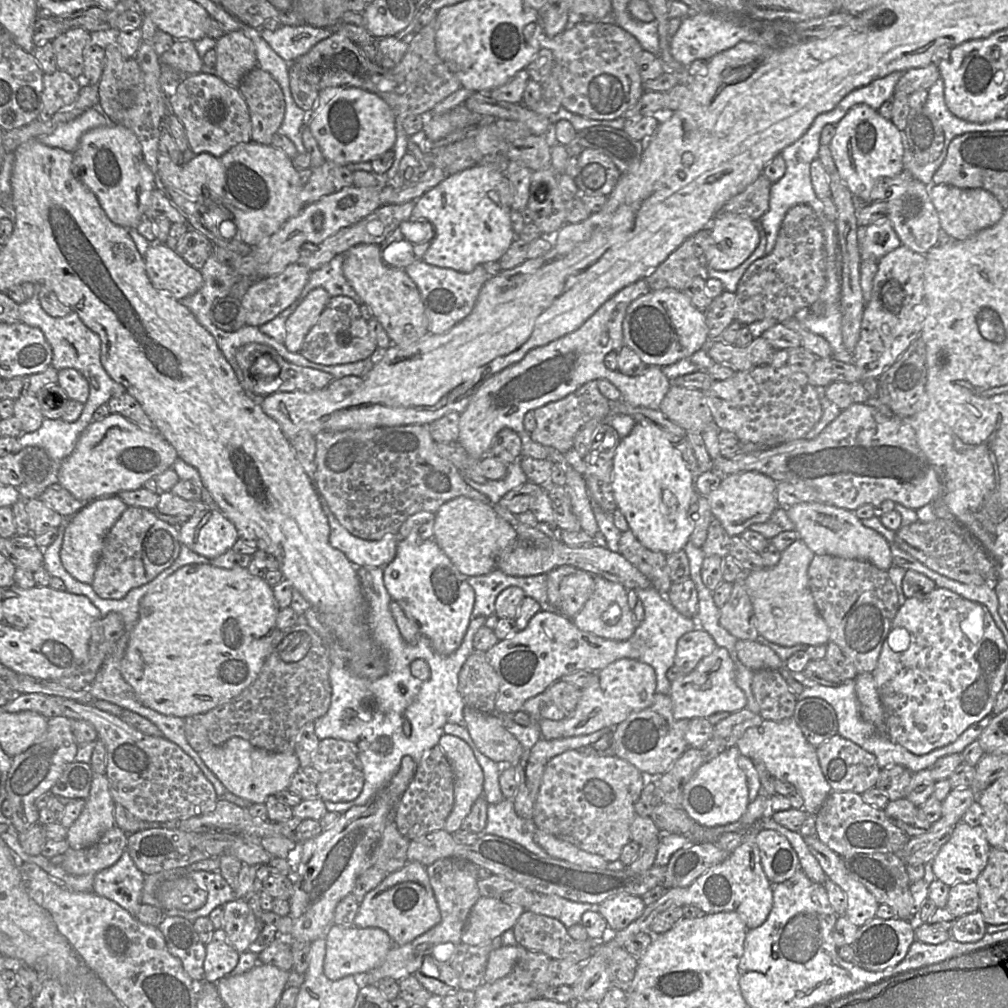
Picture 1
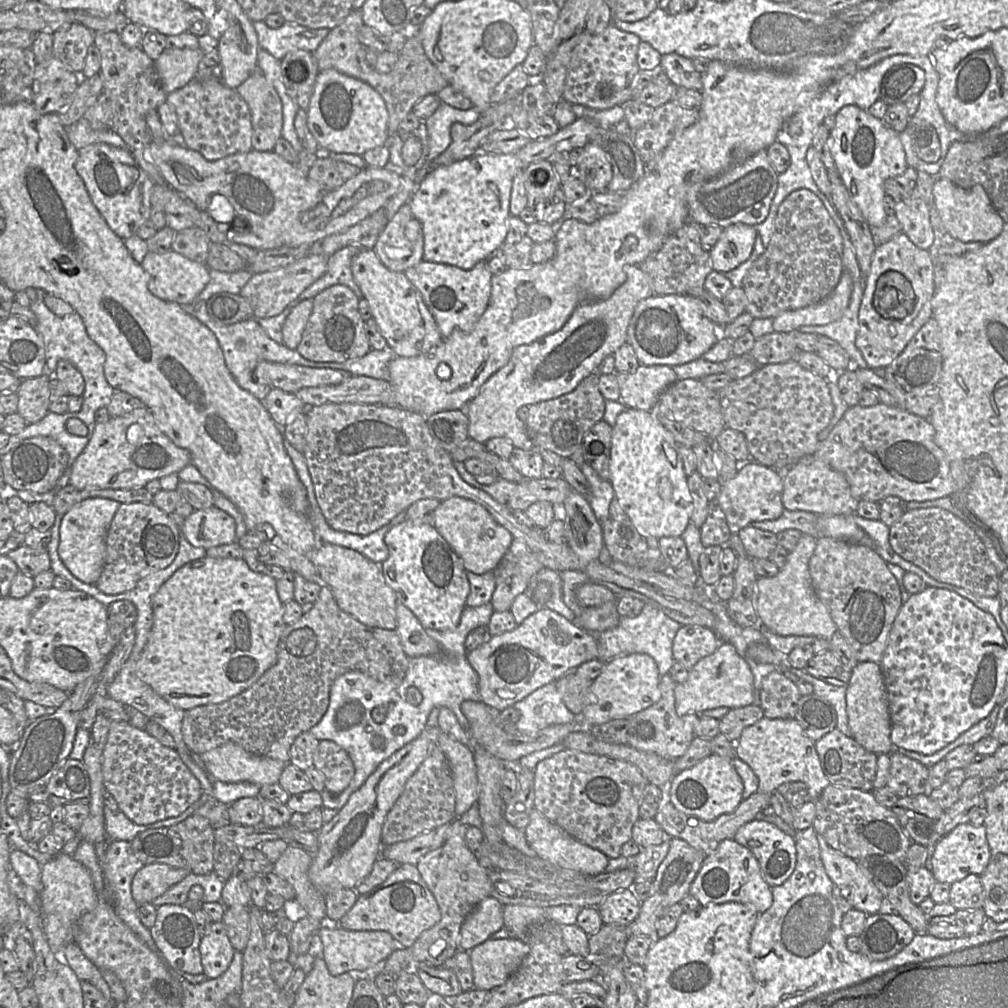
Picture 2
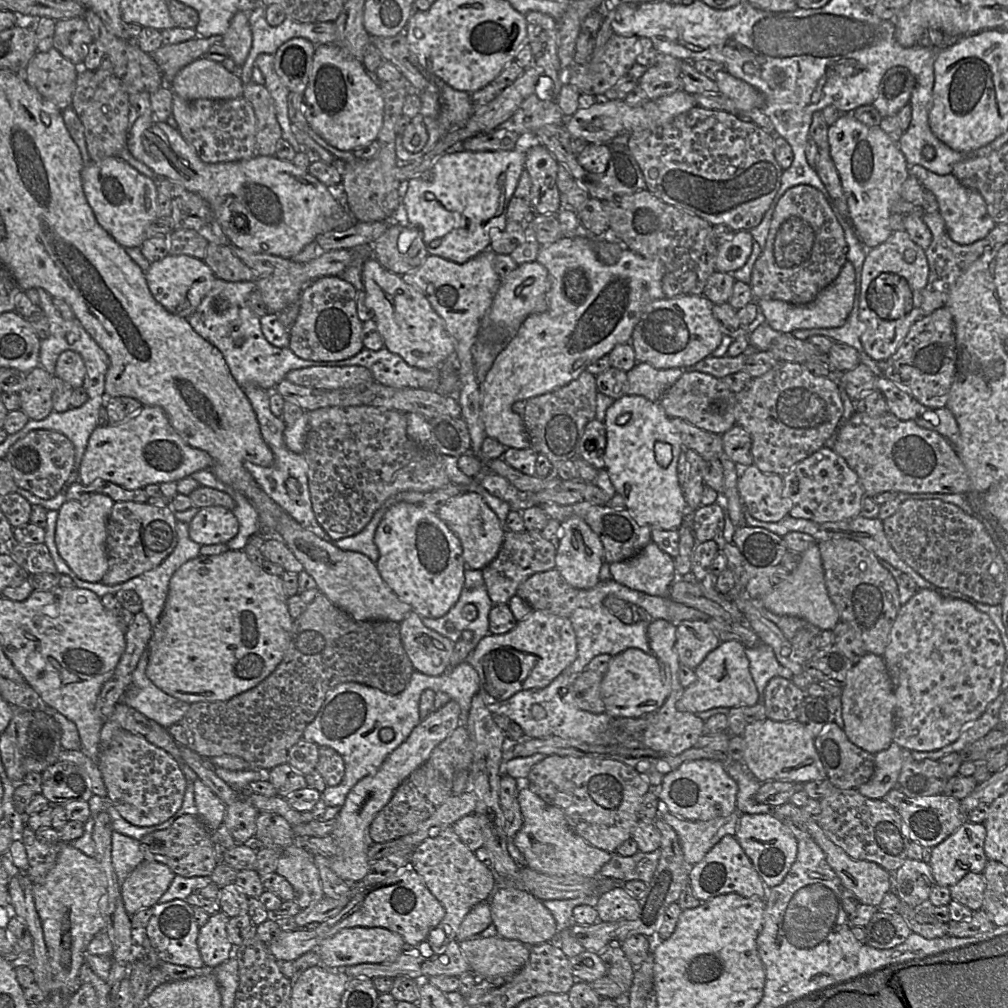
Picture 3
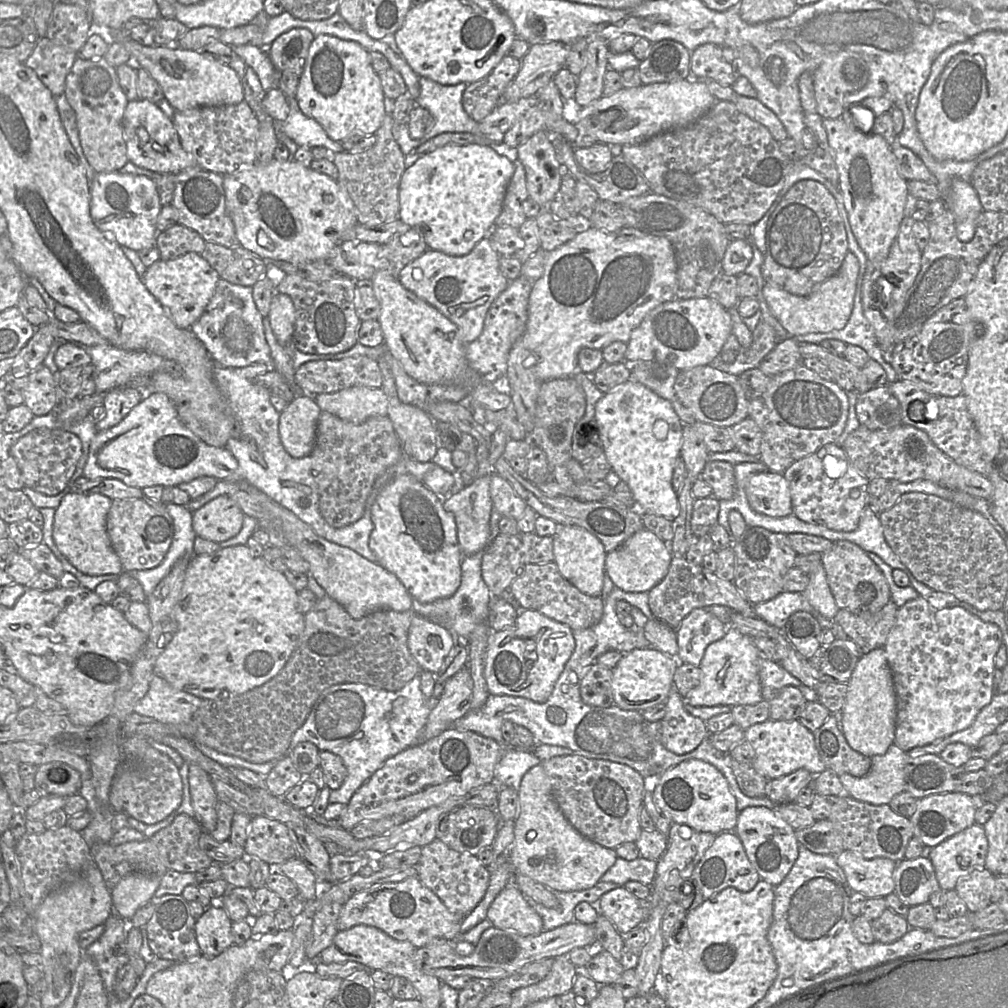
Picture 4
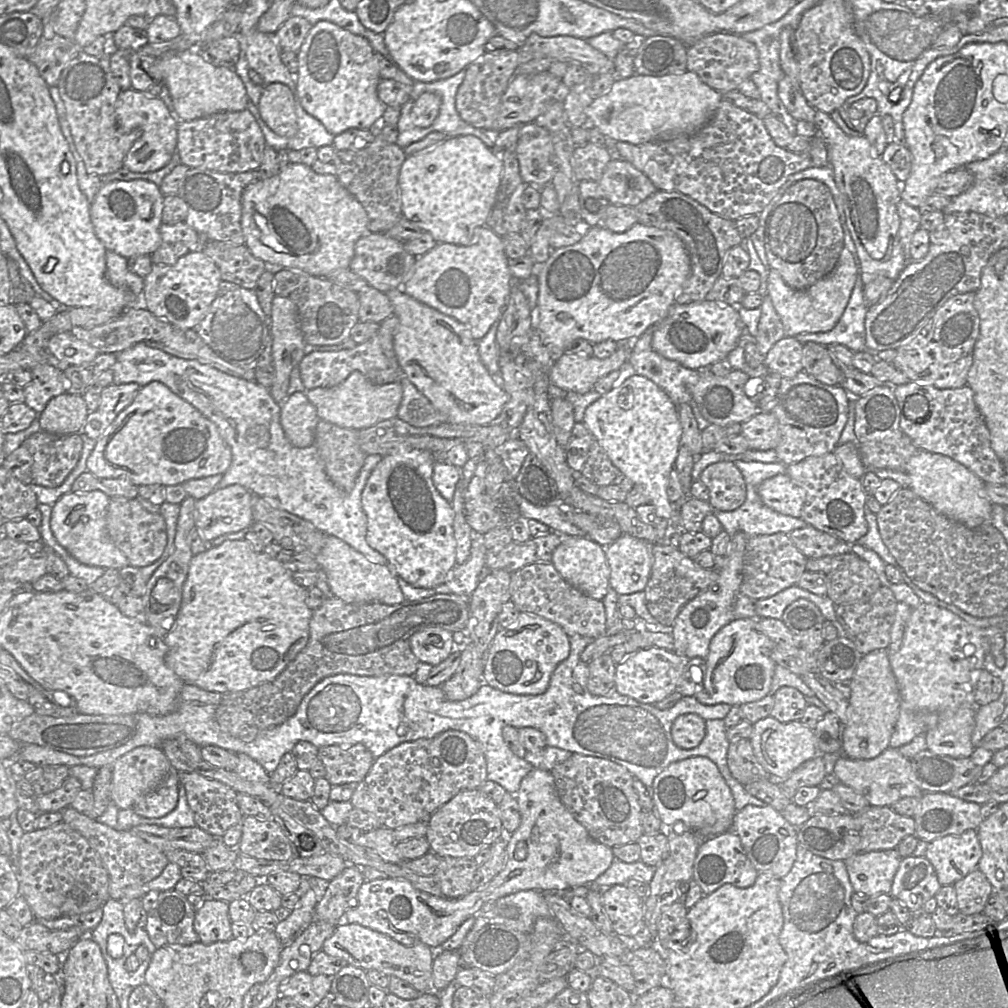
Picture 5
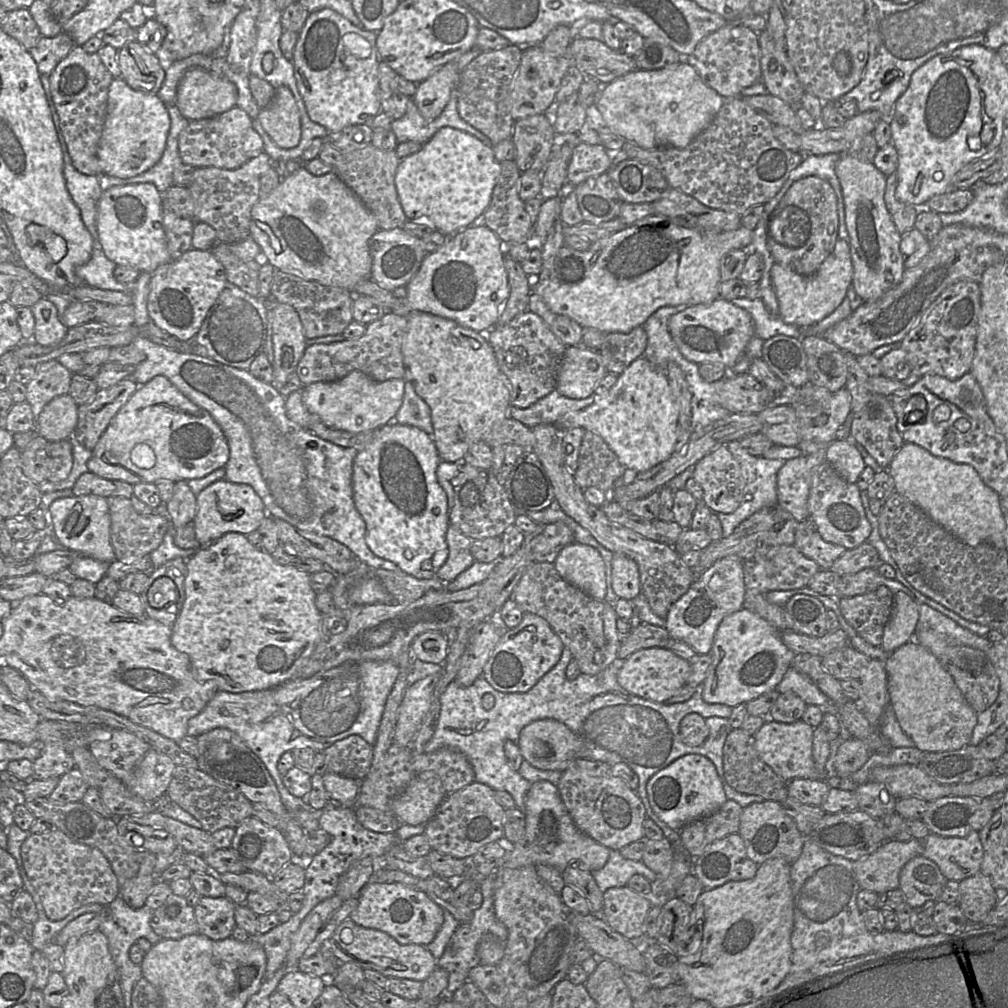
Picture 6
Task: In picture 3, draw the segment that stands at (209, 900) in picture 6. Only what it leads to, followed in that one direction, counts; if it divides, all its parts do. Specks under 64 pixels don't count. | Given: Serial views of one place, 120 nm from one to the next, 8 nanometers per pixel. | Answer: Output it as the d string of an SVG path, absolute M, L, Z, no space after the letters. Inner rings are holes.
M219 911L209 917L208 922L199 928L198 949L204 966L214 969L226 962L234 953L234 946L227 935L229 917Z

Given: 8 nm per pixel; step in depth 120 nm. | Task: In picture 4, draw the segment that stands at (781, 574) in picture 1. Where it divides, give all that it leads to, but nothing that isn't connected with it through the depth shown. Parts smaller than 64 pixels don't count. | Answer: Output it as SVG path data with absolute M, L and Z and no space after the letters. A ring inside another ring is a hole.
M822 563L809 573L809 584L802 594L821 615L834 619L839 607L831 593Z

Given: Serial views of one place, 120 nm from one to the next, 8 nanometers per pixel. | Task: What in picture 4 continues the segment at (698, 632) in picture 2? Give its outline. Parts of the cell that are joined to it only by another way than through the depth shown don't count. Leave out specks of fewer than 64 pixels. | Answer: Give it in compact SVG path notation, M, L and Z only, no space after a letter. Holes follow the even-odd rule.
M693 609L676 629L678 662L699 666L706 648L723 638L727 627L706 609Z

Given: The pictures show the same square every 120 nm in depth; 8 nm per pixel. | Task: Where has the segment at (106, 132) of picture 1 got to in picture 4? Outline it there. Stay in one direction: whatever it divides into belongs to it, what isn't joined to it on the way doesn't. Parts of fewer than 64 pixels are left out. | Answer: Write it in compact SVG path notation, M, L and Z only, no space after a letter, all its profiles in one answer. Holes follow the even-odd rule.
M121 172L97 173L90 182L90 195L90 215L100 231L112 236L120 246L126 246L137 252L155 245L158 234L156 221L162 204L156 184L151 178Z

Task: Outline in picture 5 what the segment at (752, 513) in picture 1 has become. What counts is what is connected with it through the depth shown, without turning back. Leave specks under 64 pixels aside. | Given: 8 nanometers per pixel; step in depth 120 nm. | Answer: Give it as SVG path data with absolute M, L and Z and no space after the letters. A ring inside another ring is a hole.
M787 473L764 480L757 488L762 502L784 515L801 518L805 493Z

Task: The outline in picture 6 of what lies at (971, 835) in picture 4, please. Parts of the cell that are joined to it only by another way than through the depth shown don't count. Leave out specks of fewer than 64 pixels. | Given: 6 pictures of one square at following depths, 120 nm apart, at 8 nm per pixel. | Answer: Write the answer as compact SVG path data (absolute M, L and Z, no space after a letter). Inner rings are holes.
M977 831L964 837L930 833L923 841L922 855L936 863L947 880L960 882L980 871L984 850Z

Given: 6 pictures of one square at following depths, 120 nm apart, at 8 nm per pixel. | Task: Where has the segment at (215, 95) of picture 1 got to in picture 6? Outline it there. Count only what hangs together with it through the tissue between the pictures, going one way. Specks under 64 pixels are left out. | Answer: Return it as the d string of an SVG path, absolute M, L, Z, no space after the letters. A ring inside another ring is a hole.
M235 106L219 115L190 121L179 135L178 151L183 164L195 168L237 169L263 152L263 140L253 128L249 115Z

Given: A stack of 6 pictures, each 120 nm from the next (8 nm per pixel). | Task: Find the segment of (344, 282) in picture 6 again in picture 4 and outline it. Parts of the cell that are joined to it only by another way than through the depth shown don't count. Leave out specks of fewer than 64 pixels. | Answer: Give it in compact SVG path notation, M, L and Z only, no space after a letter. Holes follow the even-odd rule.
M273 159L267 164L255 163L253 165L244 166L233 173L223 175L223 187L225 191L226 211L234 223L235 233L240 242L240 246L267 262L286 261L289 263L310 263L316 260L327 260L334 248L340 244L340 236L342 233L358 224L355 205L346 189L338 180L334 180L326 174L306 167L294 159L288 159L286 161ZM259 230L263 230L271 239L273 242L273 249L268 250L257 243L257 233Z

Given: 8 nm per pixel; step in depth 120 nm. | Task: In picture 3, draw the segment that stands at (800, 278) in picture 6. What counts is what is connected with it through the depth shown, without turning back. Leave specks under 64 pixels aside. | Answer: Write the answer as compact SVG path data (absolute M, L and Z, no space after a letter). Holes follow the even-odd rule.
M846 261L837 278L819 292L808 304L791 304L782 300L761 299L757 301L766 322L782 333L792 333L798 329L837 328L845 324L854 305L856 274L851 262Z

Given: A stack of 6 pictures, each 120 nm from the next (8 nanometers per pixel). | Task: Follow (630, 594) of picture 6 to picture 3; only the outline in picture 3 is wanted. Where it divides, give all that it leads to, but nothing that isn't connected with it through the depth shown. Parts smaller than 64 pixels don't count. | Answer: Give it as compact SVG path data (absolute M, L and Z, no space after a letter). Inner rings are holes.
M653 541L634 557L609 565L613 580L632 590L654 596L668 597L670 586L678 577L675 571L674 558L662 551Z

